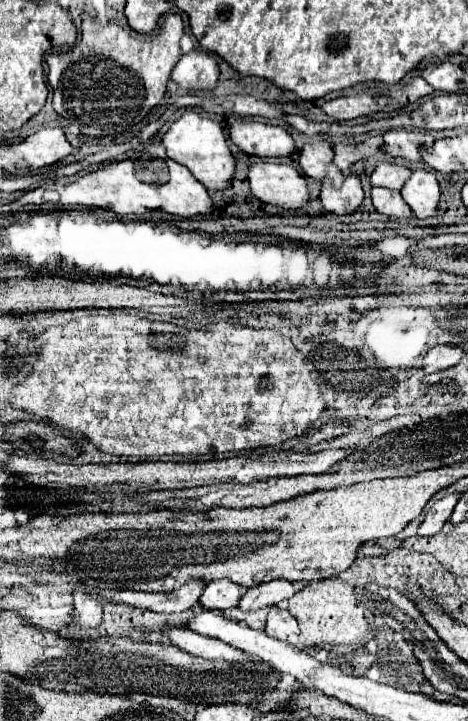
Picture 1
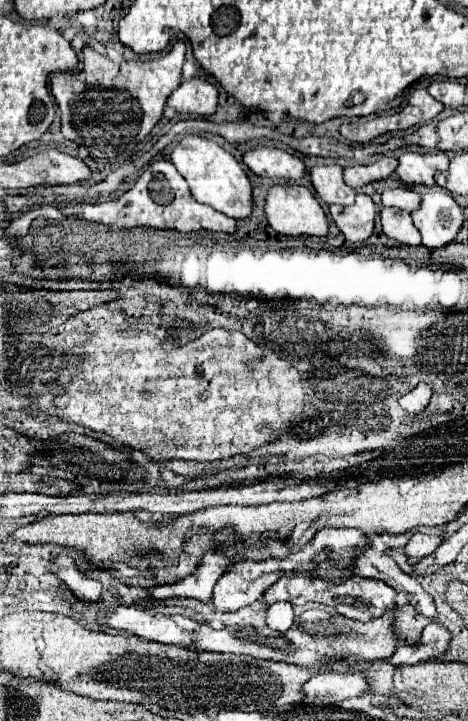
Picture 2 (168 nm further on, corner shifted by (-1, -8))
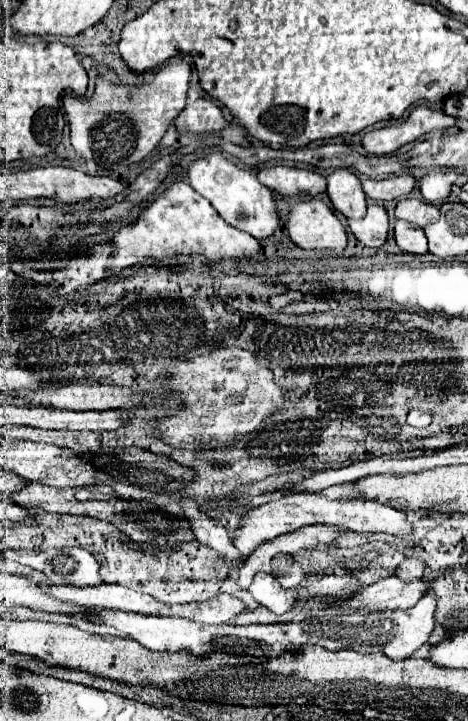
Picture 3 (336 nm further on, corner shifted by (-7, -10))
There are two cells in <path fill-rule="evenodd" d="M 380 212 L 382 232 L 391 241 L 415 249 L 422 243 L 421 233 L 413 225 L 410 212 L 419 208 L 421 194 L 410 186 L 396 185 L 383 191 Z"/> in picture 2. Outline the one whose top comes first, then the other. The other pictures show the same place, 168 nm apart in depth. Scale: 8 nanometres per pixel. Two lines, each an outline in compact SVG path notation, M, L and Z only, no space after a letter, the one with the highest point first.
M406 184L388 187L380 196L383 206L398 208L405 210L405 212L411 212L419 208L421 198L419 192L415 192Z
M382 206L380 212L382 232L391 241L415 249L422 243L421 233L413 225L410 212L398 208Z

